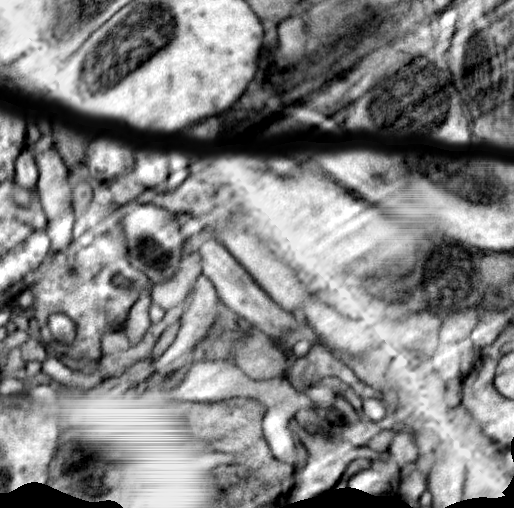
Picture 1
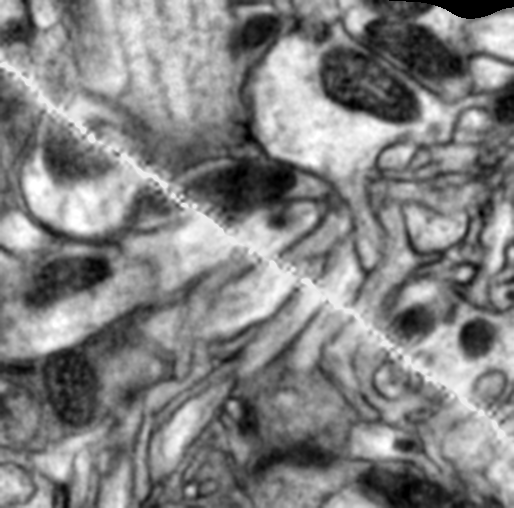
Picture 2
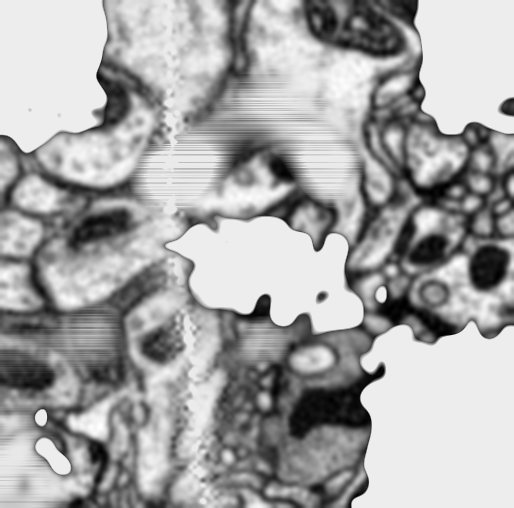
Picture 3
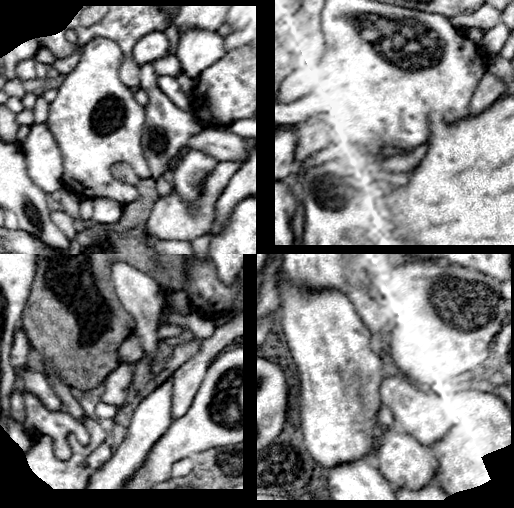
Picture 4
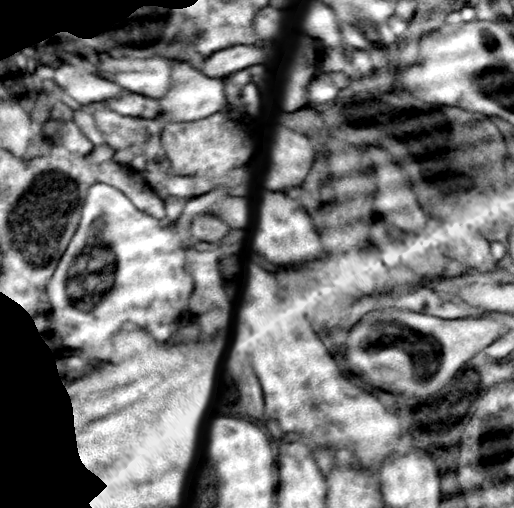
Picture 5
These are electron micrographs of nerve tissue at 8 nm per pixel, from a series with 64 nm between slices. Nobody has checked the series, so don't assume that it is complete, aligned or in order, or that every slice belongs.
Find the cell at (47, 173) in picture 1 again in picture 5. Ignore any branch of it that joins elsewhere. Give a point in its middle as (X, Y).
(147, 76)

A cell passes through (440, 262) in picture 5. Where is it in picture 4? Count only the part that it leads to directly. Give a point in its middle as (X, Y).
(141, 298)

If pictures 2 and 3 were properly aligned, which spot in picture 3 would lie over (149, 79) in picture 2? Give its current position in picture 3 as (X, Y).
(138, 18)

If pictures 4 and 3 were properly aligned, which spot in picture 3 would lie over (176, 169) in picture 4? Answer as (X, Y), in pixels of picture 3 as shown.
(404, 247)

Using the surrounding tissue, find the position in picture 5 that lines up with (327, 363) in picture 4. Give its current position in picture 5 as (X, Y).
(315, 389)

